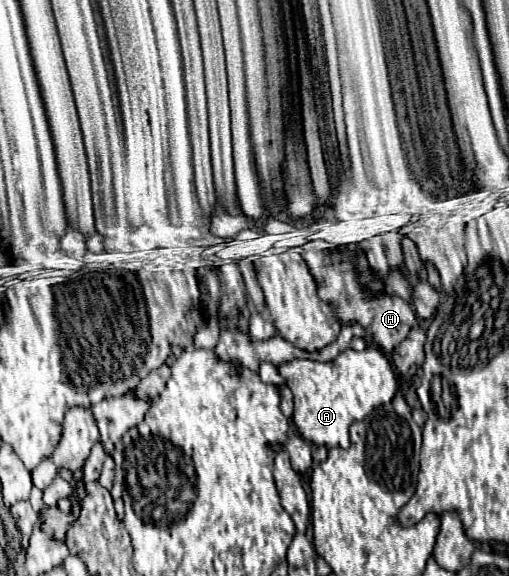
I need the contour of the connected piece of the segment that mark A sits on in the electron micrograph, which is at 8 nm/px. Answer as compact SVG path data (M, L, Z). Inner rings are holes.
M369 345L363 351L345 349L331 363L295 359L281 365L279 373L287 379L295 397L293 421L297 431L303 439L325 447L349 449L351 423L363 421L375 407L387 405L399 389L393 363L377 345Z

